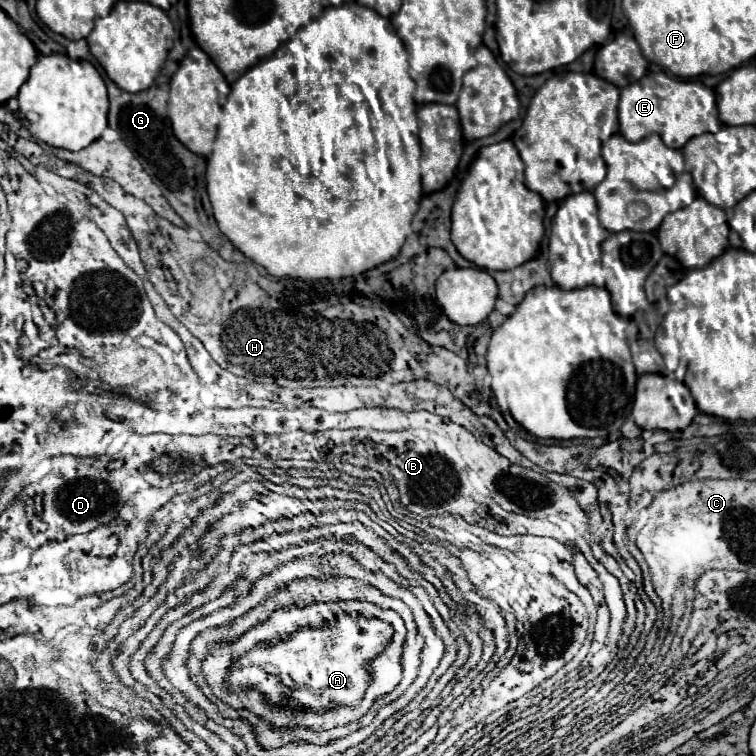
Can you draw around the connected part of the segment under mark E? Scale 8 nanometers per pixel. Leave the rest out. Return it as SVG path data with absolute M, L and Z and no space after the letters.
M659 71L655 75L647 73L637 83L621 89L619 125L627 141L639 141L651 133L657 133L661 135L663 143L673 149L681 149L695 135L715 133L721 129L715 93L699 81L677 79L667 75L665 71Z

